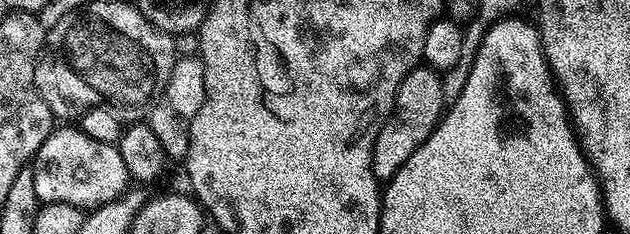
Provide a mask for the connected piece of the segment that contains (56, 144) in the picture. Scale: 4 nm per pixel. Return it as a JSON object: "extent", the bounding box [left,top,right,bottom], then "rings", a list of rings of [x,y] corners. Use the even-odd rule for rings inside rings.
{"extent":[33,126,129,210],"rings":[[[59,126],[52,130],[35,153],[33,167],[37,198],[43,204],[68,204],[90,210],[105,202],[113,202],[113,198],[122,196],[129,187],[125,162],[121,162],[118,147],[96,142],[77,126]]]}

